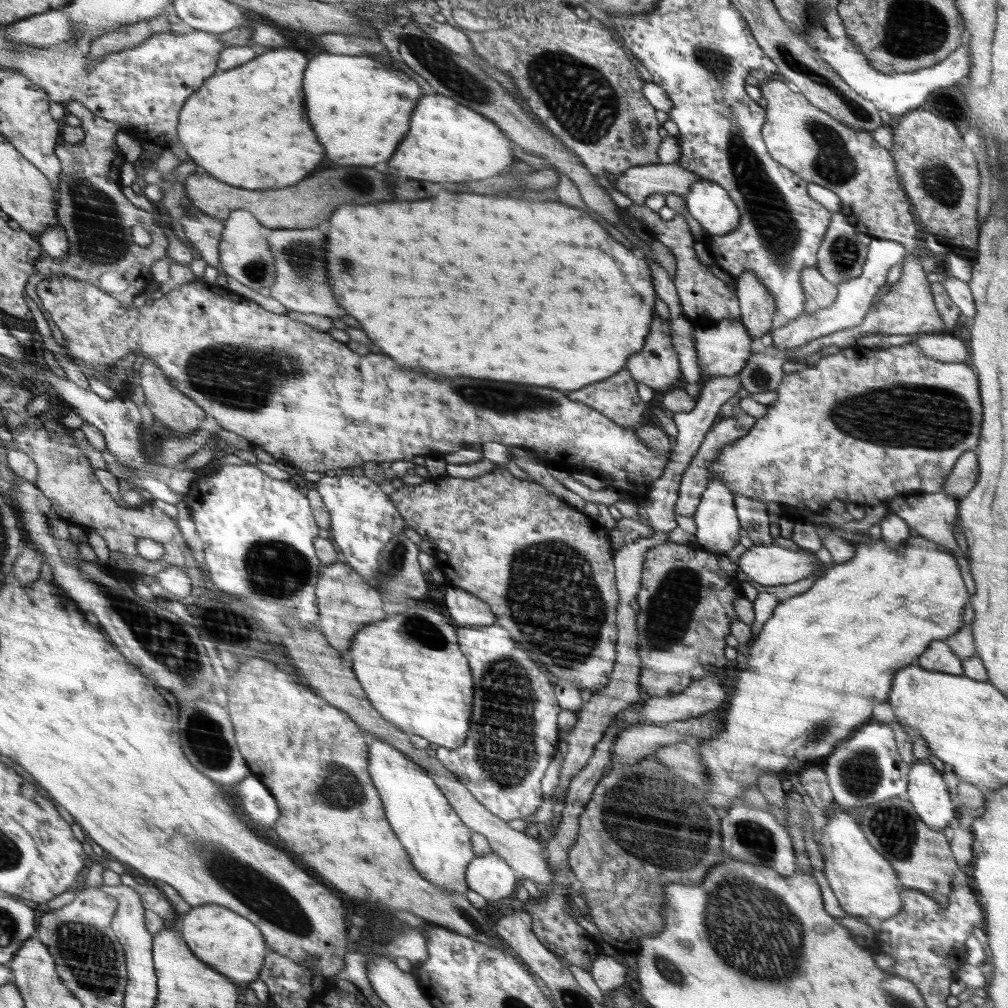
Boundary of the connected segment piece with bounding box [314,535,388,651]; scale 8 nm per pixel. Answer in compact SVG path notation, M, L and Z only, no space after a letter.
M319 535L314 540L314 545L317 557L321 559L322 564L316 590L320 613L318 629L328 639L330 646L337 651L348 651L360 628L364 628L372 622L384 621L388 616L382 609L382 594L348 563L336 560L337 547L330 537Z

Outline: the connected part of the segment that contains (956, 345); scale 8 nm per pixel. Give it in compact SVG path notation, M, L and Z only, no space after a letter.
M946 332L920 334L920 338L910 344L918 345L926 358L934 358L942 363L970 363L967 343Z

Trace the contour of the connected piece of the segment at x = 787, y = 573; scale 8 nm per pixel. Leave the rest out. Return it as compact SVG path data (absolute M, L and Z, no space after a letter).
M776 543L753 545L739 560L739 570L762 586L789 585L820 572L815 552L782 548Z

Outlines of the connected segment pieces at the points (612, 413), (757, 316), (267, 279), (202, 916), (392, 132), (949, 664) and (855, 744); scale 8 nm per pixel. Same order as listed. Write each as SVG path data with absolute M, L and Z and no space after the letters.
M621 370L612 378L608 378L606 382L586 386L586 388L570 392L566 396L569 396L574 402L584 402L588 406L596 407L602 414L612 418L614 422L620 423L624 427L632 427L634 431L646 423L648 404L639 398L637 384L629 370Z
M752 271L744 272L735 279L735 293L741 310L740 322L752 340L760 339L770 331L772 317L777 312L774 295Z
M238 210L225 221L225 231L221 242L221 259L226 272L236 280L259 292L261 288L272 288L277 277L275 256L268 239L262 235L262 225L247 210Z
M218 904L194 907L183 919L183 935L198 958L208 962L228 978L234 978L237 984L252 983L259 978L269 949L264 934L260 934L260 930L246 920L246 915Z
M322 52L310 59L310 70L306 70L306 102L310 102L310 122L318 126L318 138L326 142L328 160L336 166L374 166L390 160L398 142L408 132L408 122L414 106L424 91L416 81L394 65L387 66L370 55L348 56Z
M934 642L930 650L926 649L917 658L916 664L925 667L926 670L942 671L954 675L964 674L964 662L958 658L952 647L944 642Z
M875 721L863 726L852 738L836 746L823 762L826 764L821 767L828 776L833 798L844 812L858 810L864 814L868 807L906 792L908 764L901 758L897 742L894 742L894 728L888 723Z

